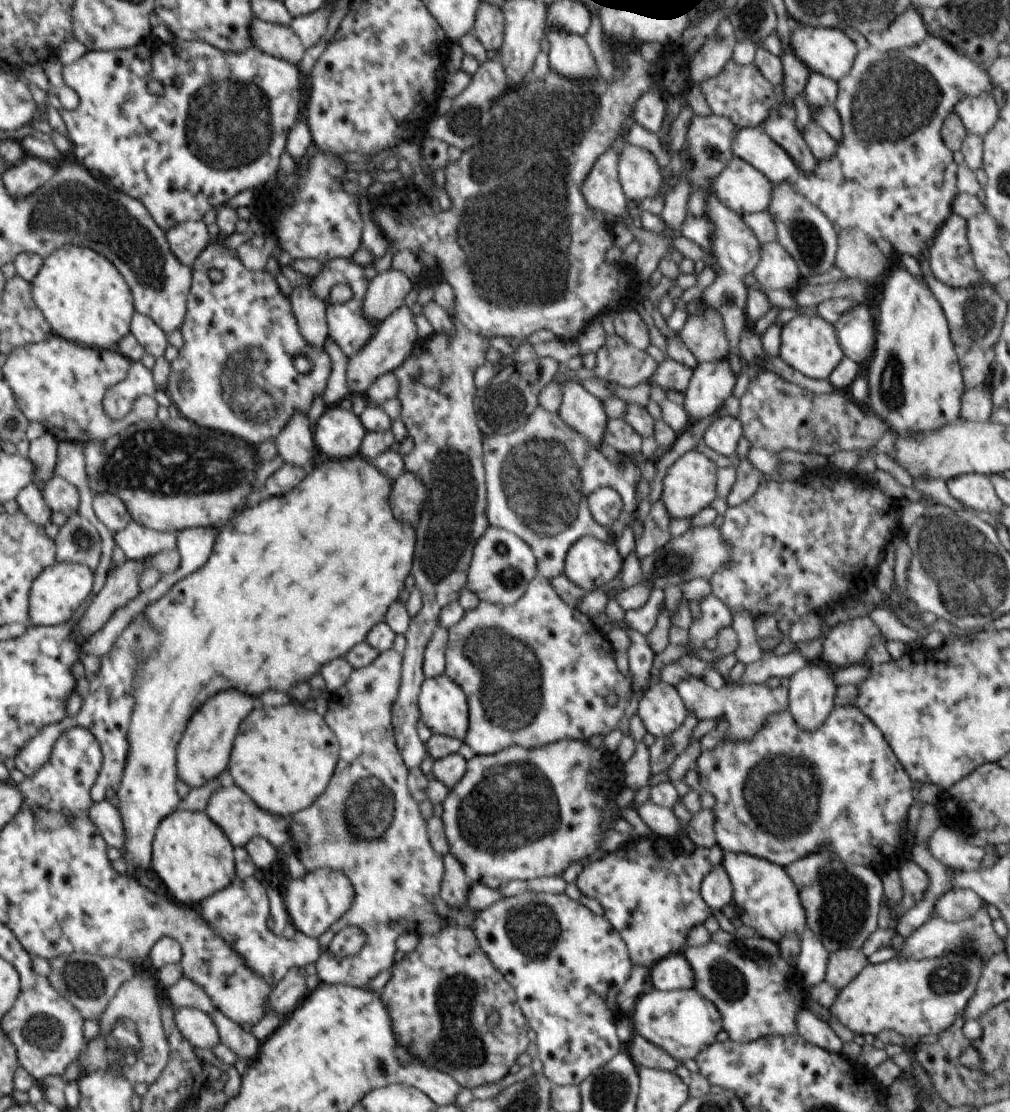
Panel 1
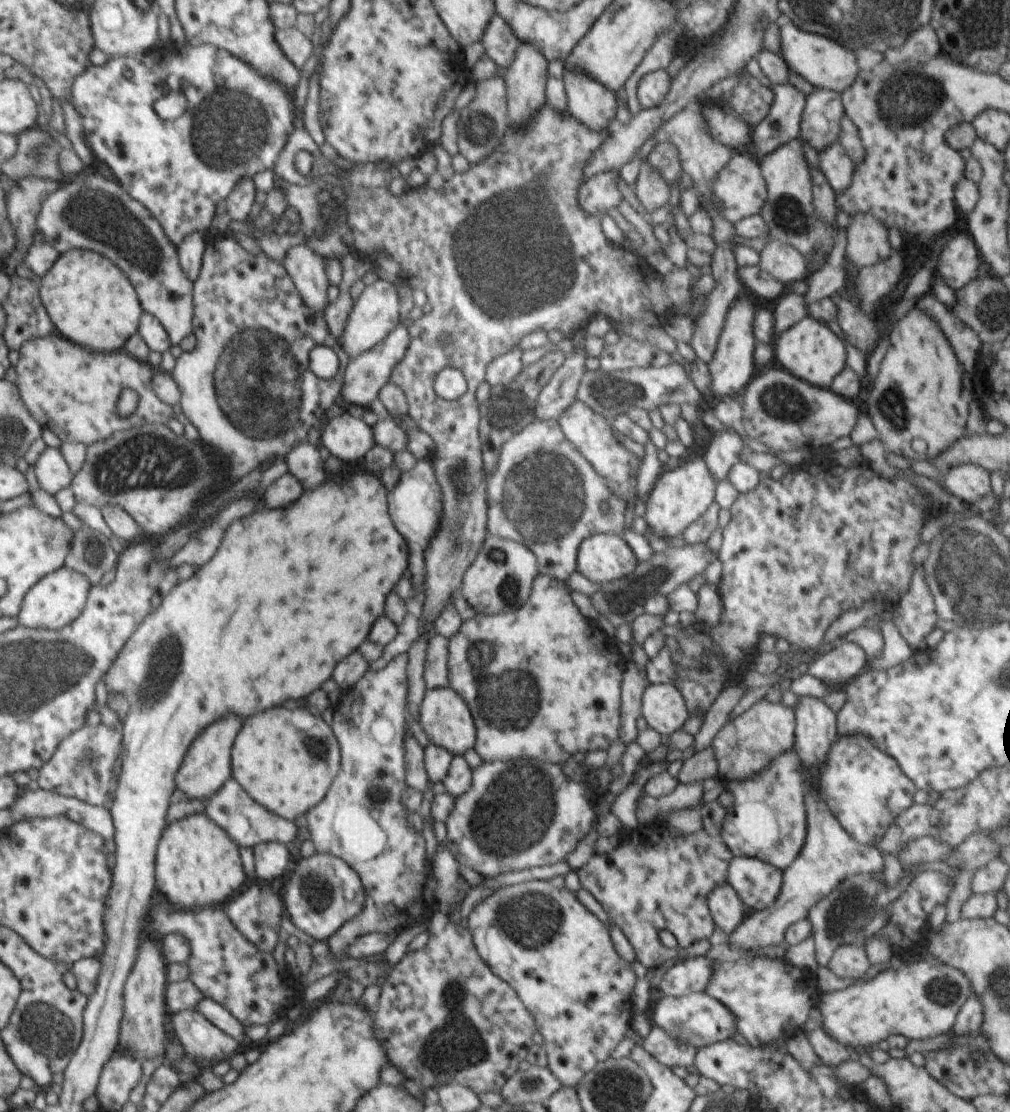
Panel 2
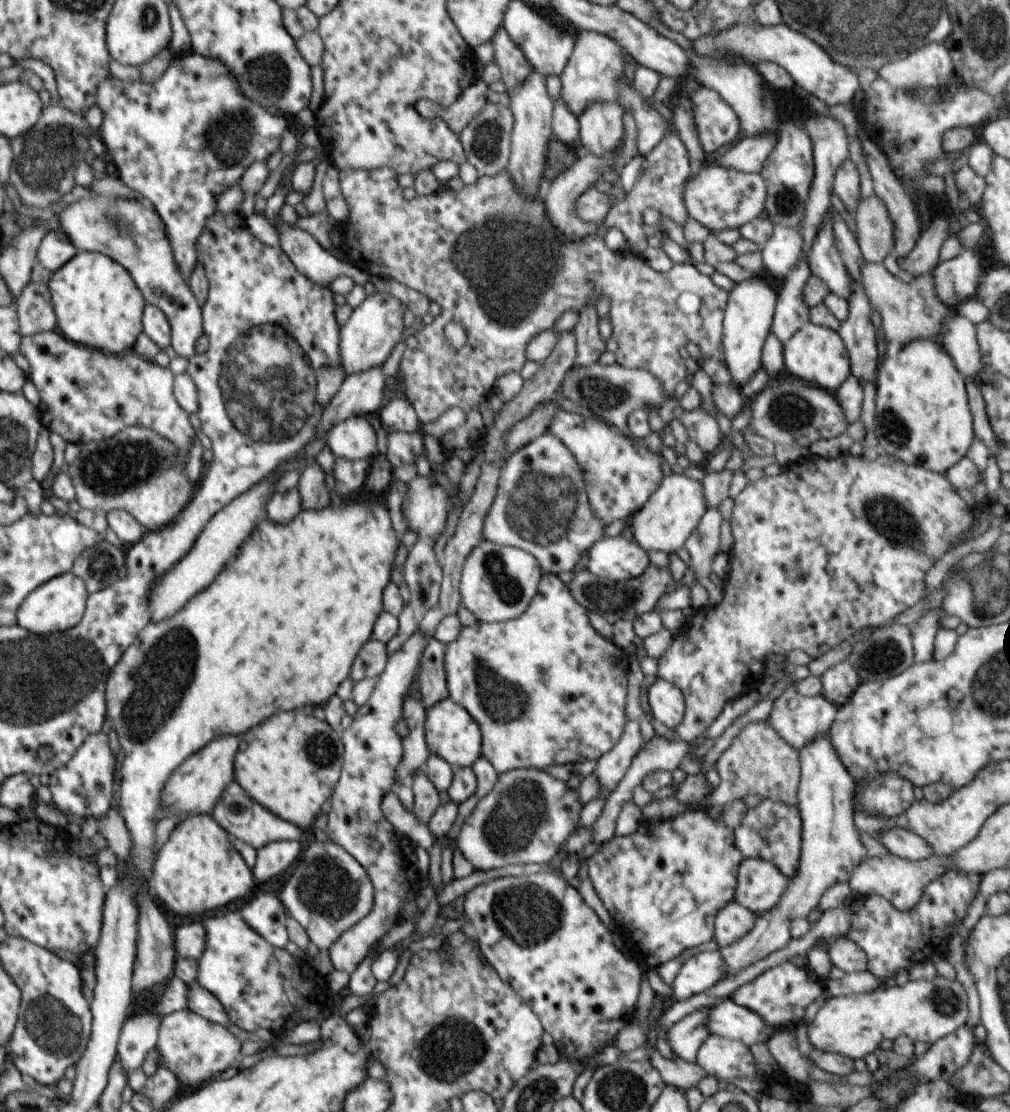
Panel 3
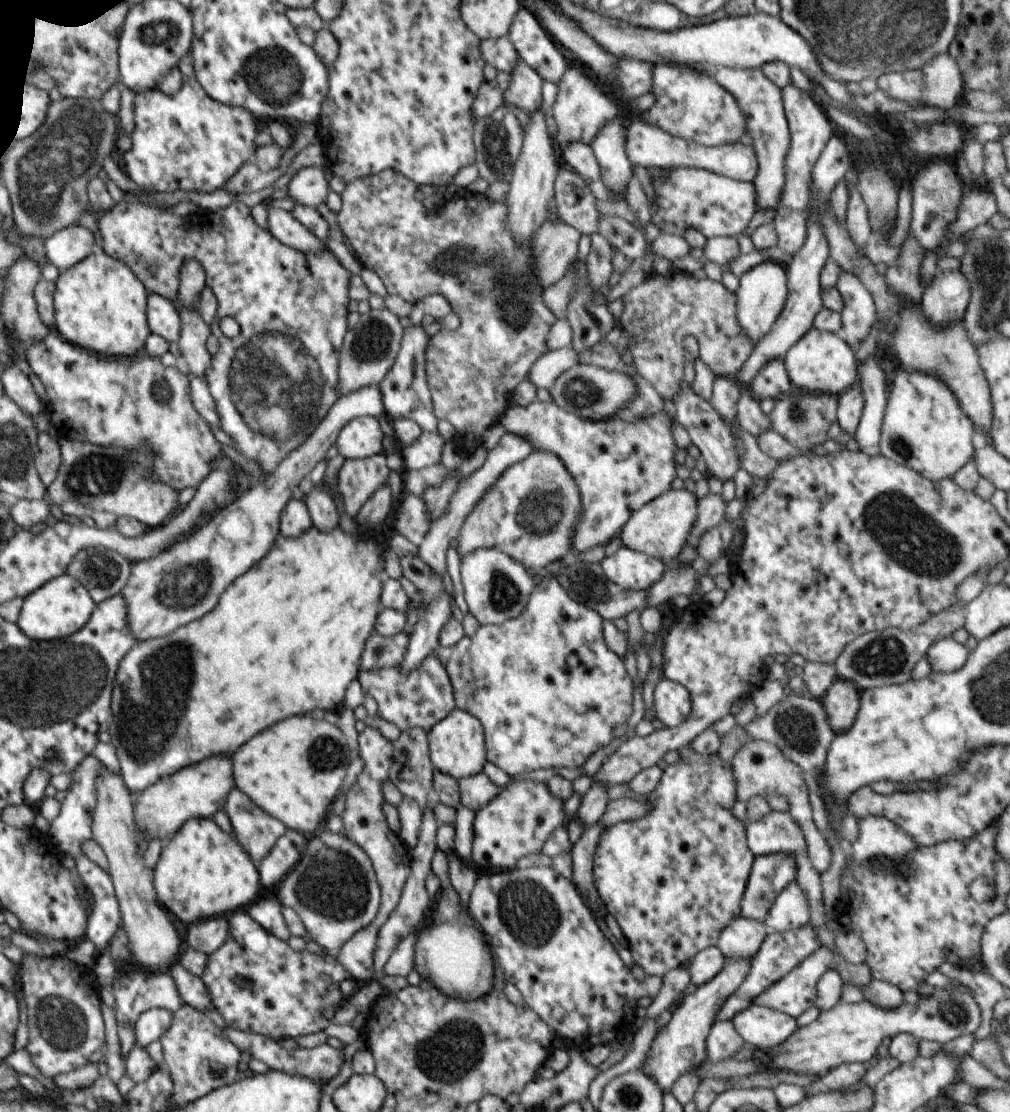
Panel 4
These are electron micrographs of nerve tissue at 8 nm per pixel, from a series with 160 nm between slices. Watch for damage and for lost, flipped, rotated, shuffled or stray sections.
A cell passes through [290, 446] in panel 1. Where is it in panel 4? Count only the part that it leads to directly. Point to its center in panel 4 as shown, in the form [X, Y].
[321, 506]

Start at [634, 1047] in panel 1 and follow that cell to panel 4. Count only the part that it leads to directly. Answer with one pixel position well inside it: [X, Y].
[782, 951]

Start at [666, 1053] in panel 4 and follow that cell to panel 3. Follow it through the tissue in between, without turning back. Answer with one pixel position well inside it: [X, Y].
[831, 847]

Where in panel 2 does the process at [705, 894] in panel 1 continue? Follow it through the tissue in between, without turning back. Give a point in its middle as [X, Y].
[727, 910]

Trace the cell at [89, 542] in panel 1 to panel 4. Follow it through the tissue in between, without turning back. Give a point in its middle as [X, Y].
[104, 573]

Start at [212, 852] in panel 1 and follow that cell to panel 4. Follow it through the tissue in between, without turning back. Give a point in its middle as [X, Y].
[202, 874]

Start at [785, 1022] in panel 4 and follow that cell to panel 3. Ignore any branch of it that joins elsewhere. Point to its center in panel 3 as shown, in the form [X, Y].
[724, 1019]

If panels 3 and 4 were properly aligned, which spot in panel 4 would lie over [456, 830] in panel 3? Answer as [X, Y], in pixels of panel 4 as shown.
[456, 830]

